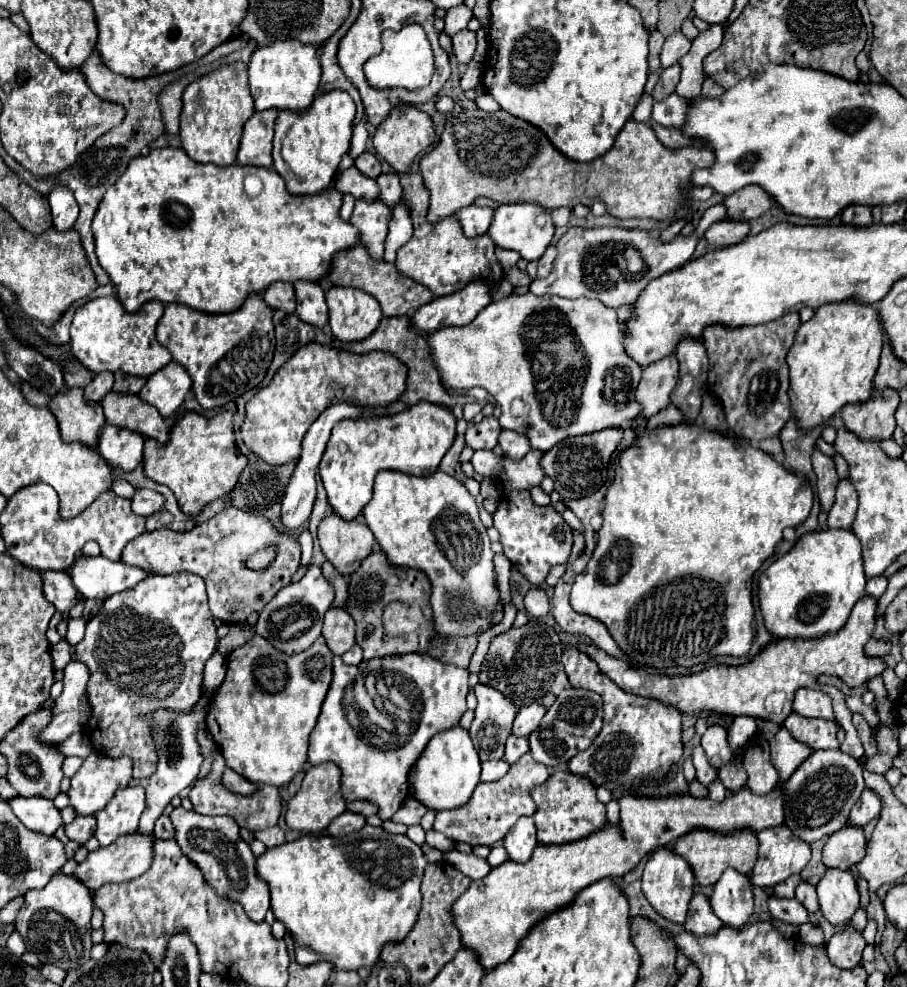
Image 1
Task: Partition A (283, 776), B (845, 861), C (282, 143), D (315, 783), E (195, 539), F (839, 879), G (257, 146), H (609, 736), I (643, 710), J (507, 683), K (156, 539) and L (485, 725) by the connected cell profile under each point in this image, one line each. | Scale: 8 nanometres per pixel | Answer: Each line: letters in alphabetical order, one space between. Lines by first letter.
A
B
C
D
E K
F
G
H I
J
L

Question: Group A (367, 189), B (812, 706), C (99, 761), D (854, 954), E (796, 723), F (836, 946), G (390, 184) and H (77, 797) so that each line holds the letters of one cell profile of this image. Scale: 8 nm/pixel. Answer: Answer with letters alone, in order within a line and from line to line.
A
B
C H
D F
E
G

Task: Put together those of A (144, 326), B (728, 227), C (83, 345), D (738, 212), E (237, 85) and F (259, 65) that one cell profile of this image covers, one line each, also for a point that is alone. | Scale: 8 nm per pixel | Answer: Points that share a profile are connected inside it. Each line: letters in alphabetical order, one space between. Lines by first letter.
A C
B
D
E
F

